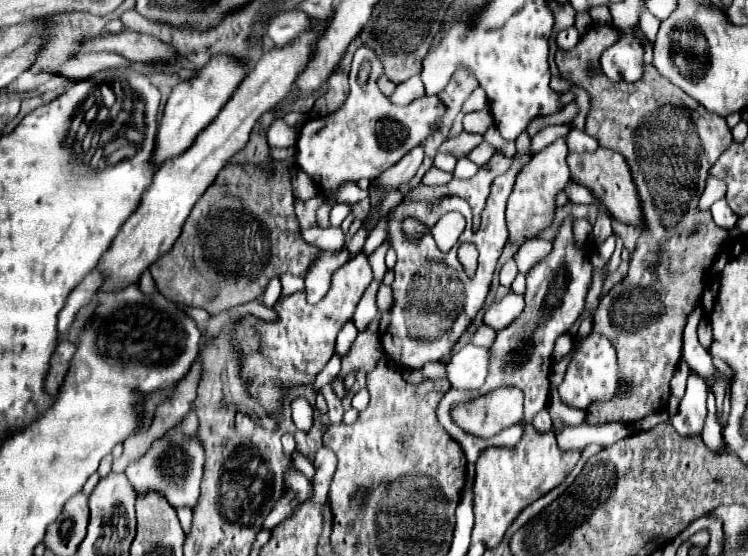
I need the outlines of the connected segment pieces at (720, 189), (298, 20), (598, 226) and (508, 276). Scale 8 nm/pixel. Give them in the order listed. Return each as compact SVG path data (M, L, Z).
M709 179L707 185L705 185L705 191L701 193L701 199L699 199L699 209L709 209L715 201L723 199L725 197L725 185L723 181L719 179Z
M283 11L267 27L267 35L279 49L309 31L313 31L313 19L303 11Z
M601 213L599 219L597 219L595 225L593 225L595 241L597 241L597 243L603 243L611 233L613 233L613 229L611 229L611 219L609 219L605 213Z
M511 259L511 261L507 261L507 263L503 265L503 269L501 269L501 273L499 273L499 277L501 277L501 285L509 287L509 285L513 283L515 275L517 275L517 267L515 267L515 261Z

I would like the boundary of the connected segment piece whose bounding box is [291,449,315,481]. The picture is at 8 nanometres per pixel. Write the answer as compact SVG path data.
M295 449L291 457L293 457L293 465L295 465L301 473L305 473L305 475L307 475L307 479L311 481L311 479L313 479L313 473L315 473L313 463L311 463L311 461L309 461L309 459L299 451L299 449Z

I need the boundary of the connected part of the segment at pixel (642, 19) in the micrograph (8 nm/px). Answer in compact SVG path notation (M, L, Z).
M643 9L641 15L639 15L639 25L645 31L647 39L653 43L655 41L655 35L657 35L657 29L659 29L659 21L647 9Z

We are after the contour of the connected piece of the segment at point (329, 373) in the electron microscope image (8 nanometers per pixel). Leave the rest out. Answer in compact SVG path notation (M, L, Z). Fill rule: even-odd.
M333 355L329 359L329 363L325 365L325 369L315 377L315 383L313 383L315 391L319 391L323 387L323 383L329 383L331 379L335 379L339 375L339 367L341 367L341 359L339 359L339 355Z

